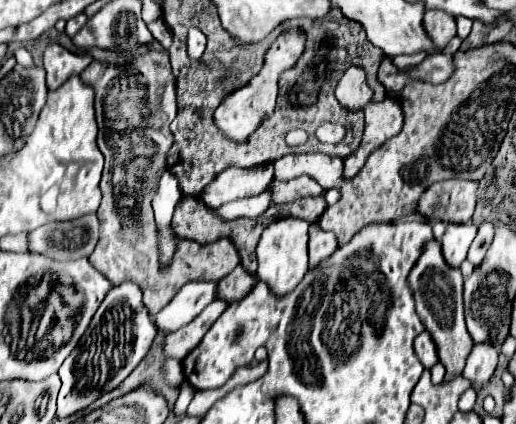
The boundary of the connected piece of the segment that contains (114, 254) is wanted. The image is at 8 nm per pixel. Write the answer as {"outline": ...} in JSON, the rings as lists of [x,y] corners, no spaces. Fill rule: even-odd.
{"outline":[[[146,50],[122,66],[94,60],[80,74],[80,78],[96,90],[96,120],[100,128],[98,146],[106,158],[100,182],[102,204],[98,208],[98,218],[102,222],[100,242],[90,254],[90,264],[100,270],[112,284],[120,284],[124,280],[136,282],[144,294],[144,306],[148,308],[150,316],[166,306],[166,302],[174,298],[182,284],[192,280],[220,280],[218,298],[226,300],[228,304],[242,300],[254,288],[258,278],[238,266],[240,258],[230,240],[218,240],[210,244],[180,240],[180,254],[174,254],[170,266],[162,268],[158,260],[158,232],[152,212],[152,198],[156,190],[154,174],[166,168],[166,154],[174,142],[170,124],[176,118],[176,84],[170,72],[168,52]],[[218,256],[222,258],[222,266],[218,264]]]}

